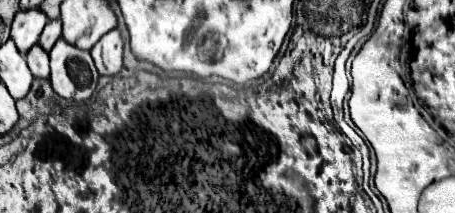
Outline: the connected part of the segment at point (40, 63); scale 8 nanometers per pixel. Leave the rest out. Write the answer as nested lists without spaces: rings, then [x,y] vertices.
[[[35,44],[27,52],[27,66],[31,68],[33,76],[49,78],[49,54],[43,48],[39,48],[39,44]]]

